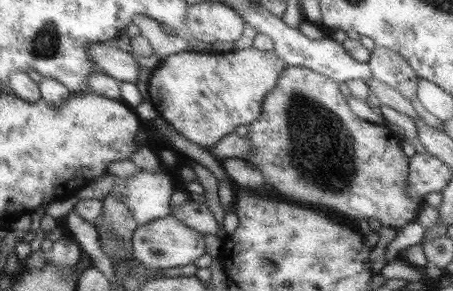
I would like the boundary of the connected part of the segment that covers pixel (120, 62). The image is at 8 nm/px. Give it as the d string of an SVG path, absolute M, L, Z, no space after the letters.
M114 41L92 43L88 49L96 67L111 75L120 82L137 83L139 79L139 63L131 51L126 52Z

